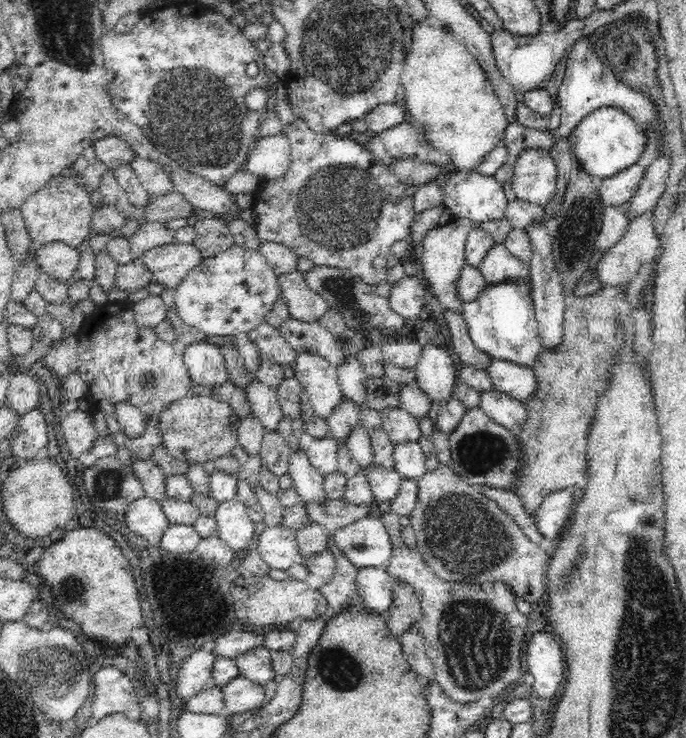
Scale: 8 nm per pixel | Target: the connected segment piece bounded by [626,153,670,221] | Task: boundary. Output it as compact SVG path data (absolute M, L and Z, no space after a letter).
M667 153L659 154L653 160L653 164L646 170L636 192L633 192L627 202L630 208L626 209L626 216L630 221L654 208L656 201L666 188L668 168L670 168L670 160Z

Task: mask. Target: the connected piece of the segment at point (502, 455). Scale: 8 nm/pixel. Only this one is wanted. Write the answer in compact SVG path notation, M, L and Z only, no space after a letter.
M479 406L467 409L458 426L449 434L449 446L453 471L468 484L513 492L521 457L519 442L510 429L494 422Z

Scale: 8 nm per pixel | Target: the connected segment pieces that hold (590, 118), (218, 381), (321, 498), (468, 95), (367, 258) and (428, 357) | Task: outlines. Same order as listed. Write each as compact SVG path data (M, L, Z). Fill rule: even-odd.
M604 106L590 112L574 128L568 137L576 160L582 169L596 179L608 179L634 166L649 149L644 129L620 108Z
M202 340L186 347L183 352L189 377L195 384L201 384L211 391L229 380L222 358L218 347Z
M296 449L289 460L289 472L301 504L324 504L328 500L323 487L324 477L308 460L308 453Z
M428 16L422 22L414 22L411 44L401 75L405 89L404 106L409 120L419 127L423 141L443 150L458 172L470 173L484 162L483 156L502 140L509 122L482 66L469 54L462 42L456 41L443 25L433 25L432 19Z
M296 118L280 132L288 138L292 162L282 178L263 178L253 193L251 209L256 212L257 237L261 242L287 246L296 256L311 260L318 267L338 267L358 276L366 284L378 286L399 259L390 253L390 246L411 236L414 222L414 199L404 194L405 185L396 179L388 167L380 164L366 145L350 137L320 133L310 128L306 120ZM374 258L386 258L382 268L374 268Z
M438 345L423 346L415 366L415 380L429 396L430 402L448 400L456 384L456 372L450 354Z

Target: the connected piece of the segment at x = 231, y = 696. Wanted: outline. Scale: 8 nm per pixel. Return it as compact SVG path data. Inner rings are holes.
M234 677L221 689L227 715L235 715L240 718L240 714L264 704L264 687L247 678Z

